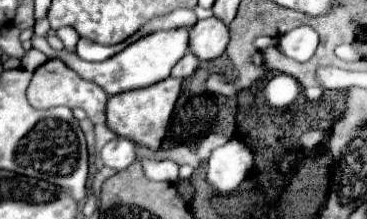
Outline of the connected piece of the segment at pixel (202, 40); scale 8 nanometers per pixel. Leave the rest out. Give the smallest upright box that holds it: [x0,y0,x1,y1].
[191,17,229,61]

